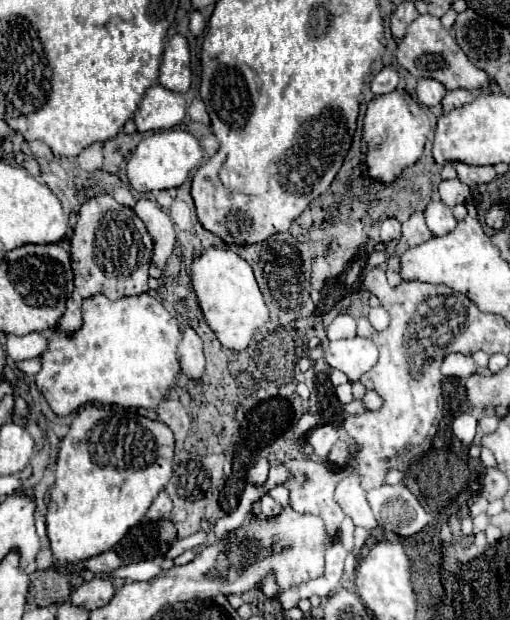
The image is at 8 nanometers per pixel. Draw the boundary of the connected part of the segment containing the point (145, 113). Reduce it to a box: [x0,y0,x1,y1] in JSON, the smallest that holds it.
[134,85,186,133]

